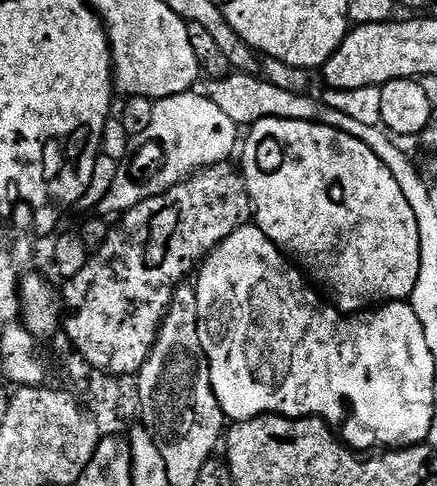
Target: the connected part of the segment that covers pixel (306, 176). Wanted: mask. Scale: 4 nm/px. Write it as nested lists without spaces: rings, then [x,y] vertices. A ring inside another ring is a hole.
[[[282,118],[259,120],[248,127],[246,134],[239,169],[245,175],[255,224],[282,254],[295,260],[328,295],[332,305],[351,315],[378,304],[412,299],[415,280],[419,280],[419,224],[407,196],[403,196],[403,188],[367,144],[335,128]]]

